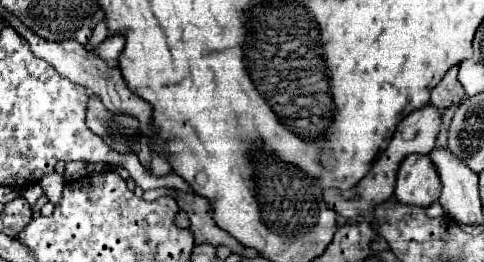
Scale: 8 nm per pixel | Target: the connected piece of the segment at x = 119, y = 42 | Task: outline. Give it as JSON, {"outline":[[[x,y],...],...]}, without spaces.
{"outline":[[[116,35],[116,37],[108,37],[98,49],[92,49],[96,55],[100,55],[108,65],[118,65],[118,57],[124,49],[124,37]]]}

